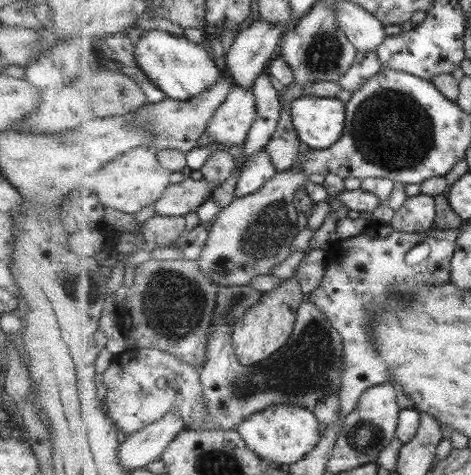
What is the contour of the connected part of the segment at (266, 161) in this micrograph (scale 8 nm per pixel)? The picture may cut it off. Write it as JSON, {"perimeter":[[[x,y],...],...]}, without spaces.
{"perimeter":[[[263,148],[259,154],[255,154],[255,156],[251,156],[249,160],[245,161],[233,196],[241,198],[261,190],[261,187],[267,184],[277,173],[278,170],[275,168],[267,148]]]}

